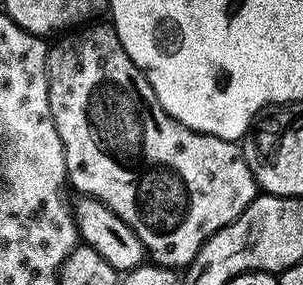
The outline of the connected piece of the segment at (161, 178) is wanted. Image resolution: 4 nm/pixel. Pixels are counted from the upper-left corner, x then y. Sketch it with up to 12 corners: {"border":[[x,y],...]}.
{"border":[[109,22],[46,53],[66,178],[189,267],[260,194]]}

